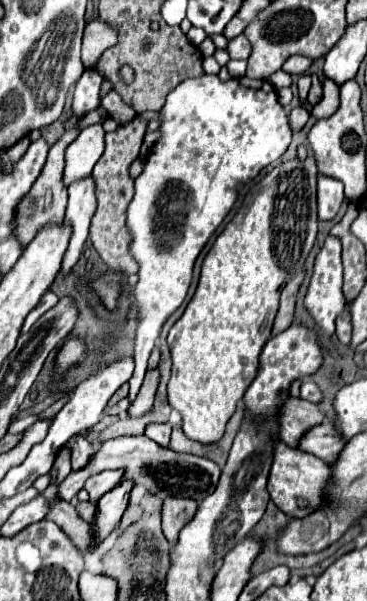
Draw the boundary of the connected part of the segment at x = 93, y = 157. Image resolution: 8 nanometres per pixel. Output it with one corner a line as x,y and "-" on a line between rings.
101,124
87,126
81,130
79,138
69,144
67,148
67,158
65,158
65,184
69,186
75,180
85,178
91,174
95,162
101,158
105,150
105,130

